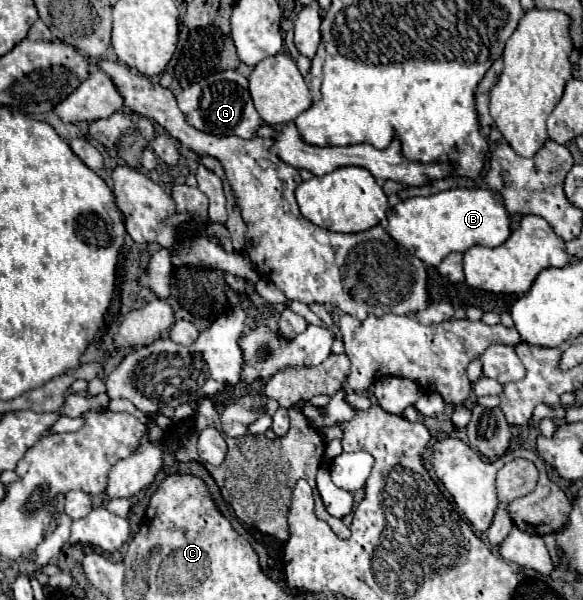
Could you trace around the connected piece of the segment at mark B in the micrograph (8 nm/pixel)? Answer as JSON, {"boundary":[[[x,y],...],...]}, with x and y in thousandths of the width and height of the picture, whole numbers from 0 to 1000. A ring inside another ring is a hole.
{"boundary":[[[779,313],[741,327],[714,327],[683,337],[666,357],[666,390],[731,443],[751,443],[775,420],[799,420],[813,407],[851,413],[875,393],[875,360],[858,323]]]}

